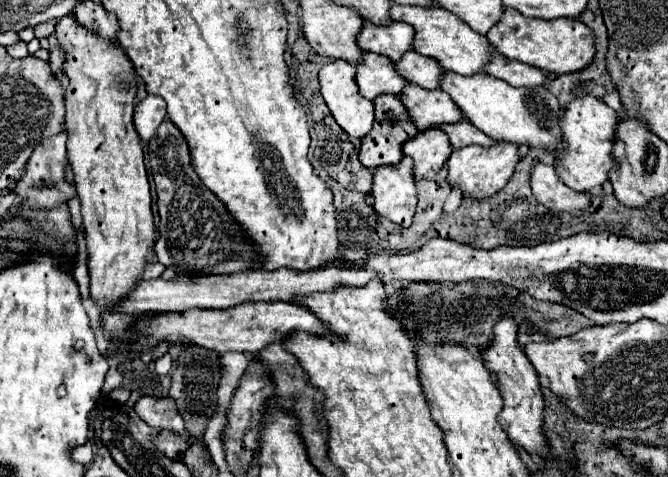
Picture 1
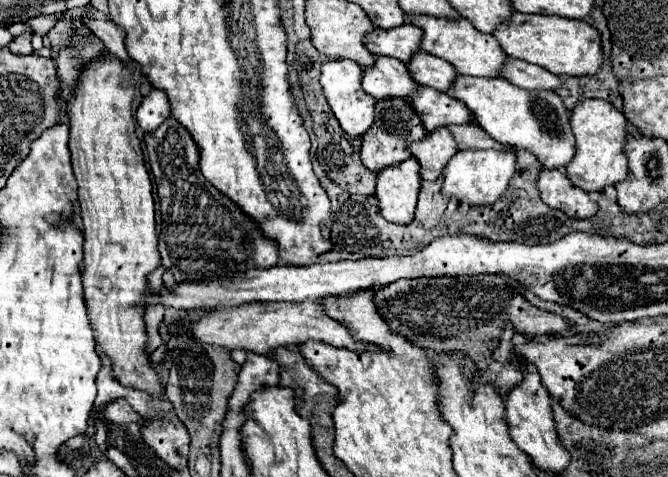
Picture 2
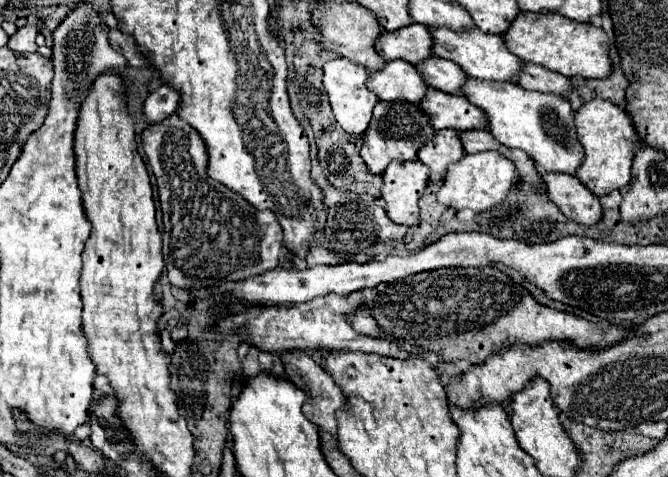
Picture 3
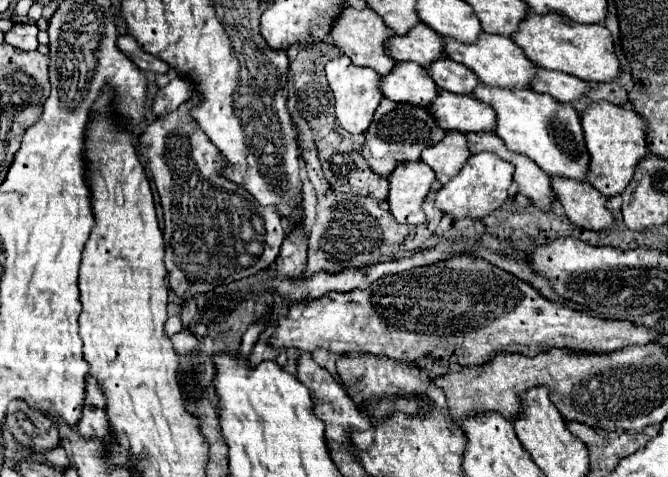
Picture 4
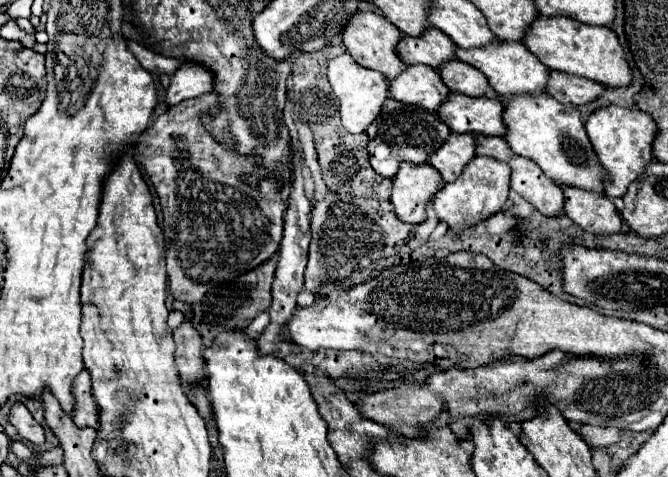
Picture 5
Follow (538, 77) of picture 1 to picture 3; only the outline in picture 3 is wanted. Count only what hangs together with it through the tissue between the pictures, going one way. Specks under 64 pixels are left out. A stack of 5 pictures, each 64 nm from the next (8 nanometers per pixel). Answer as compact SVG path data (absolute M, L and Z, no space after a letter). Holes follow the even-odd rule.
M526 64L524 66L524 74L520 72L520 80L518 84L526 90L538 90L538 92L550 92L556 96L568 96L574 88L572 80L568 76L562 76L558 72L546 70L538 64Z

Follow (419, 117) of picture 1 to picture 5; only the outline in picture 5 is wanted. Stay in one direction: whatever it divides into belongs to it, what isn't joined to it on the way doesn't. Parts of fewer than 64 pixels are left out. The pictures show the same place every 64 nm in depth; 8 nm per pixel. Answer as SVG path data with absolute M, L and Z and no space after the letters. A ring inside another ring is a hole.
M452 94L438 110L440 118L452 128L452 132L476 132L484 136L504 136L504 106L496 98L470 98L464 94Z

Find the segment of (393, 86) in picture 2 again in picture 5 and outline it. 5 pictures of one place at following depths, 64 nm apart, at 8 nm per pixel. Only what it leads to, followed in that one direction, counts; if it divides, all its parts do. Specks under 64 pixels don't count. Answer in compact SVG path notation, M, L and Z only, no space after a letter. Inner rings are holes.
M414 64L390 82L390 96L412 106L436 112L452 92L444 84L440 72L432 66Z

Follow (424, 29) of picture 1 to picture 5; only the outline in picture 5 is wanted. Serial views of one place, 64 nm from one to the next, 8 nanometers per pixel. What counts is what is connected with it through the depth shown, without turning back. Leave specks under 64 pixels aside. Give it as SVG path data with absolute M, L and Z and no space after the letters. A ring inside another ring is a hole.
M498 42L490 44L486 48L474 48L474 50L456 50L456 58L472 64L480 72L484 72L490 80L490 86L500 94L500 96L522 96L522 94L542 94L546 92L548 78L550 78L550 68L546 68L536 56L520 42Z

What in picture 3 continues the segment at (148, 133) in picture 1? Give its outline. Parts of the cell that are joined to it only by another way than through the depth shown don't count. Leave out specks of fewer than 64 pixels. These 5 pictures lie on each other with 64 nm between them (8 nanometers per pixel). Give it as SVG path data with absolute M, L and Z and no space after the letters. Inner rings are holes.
M162 84L158 90L154 90L146 104L144 104L144 116L150 124L156 124L164 118L168 118L172 112L176 112L180 104L180 92L174 90L172 86L168 88L166 84Z

